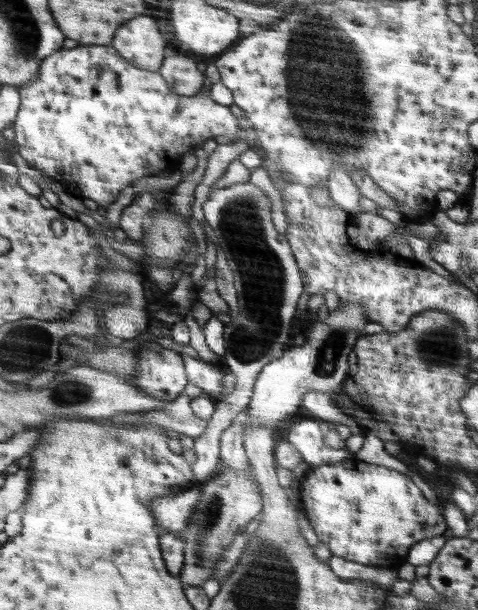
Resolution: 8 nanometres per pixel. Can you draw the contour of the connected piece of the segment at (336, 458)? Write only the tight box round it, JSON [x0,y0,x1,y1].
[283,420,355,465]

